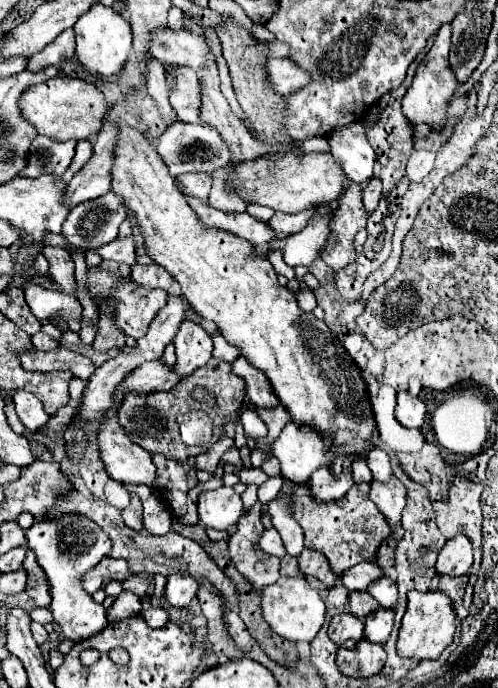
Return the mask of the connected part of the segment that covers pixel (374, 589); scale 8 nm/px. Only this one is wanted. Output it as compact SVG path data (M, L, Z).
M386 573L380 579L376 579L372 585L368 585L368 593L372 593L372 597L386 609L392 609L396 605L398 597L396 581L392 581Z

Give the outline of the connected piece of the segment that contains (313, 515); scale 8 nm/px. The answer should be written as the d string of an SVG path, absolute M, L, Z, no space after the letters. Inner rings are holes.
M284 479L282 491L292 497L290 509L294 511L294 519L300 523L304 529L304 543L308 549L316 549L324 553L330 561L332 571L340 577L346 569L362 563L362 561L372 561L376 557L378 545L390 537L392 527L386 521L386 517L376 509L376 505L368 499L368 483L354 483L350 491L328 503L320 503L312 497L308 483L304 485L294 485L292 481Z

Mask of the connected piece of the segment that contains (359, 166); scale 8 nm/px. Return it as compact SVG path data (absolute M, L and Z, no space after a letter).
M362 121L334 129L328 135L328 143L330 153L334 161L342 167L344 175L354 183L366 185L374 175L376 155L366 139L366 129Z

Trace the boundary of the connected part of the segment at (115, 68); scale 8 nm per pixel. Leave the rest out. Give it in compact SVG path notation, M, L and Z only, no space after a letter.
M94 3L84 15L78 17L78 21L74 23L74 31L76 31L76 57L86 69L106 77L116 75L122 69L132 49L132 29L130 23L118 11L102 3Z

